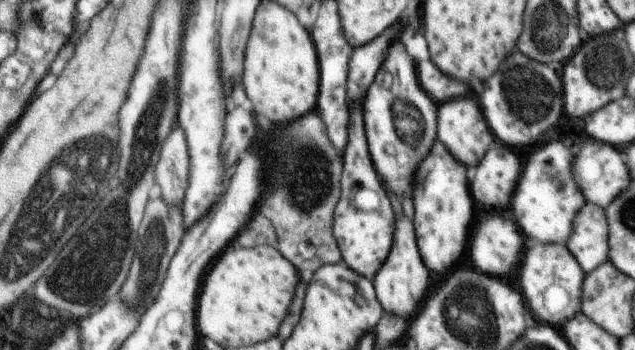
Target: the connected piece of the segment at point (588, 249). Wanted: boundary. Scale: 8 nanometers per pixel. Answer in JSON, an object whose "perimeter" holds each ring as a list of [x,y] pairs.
{"perimeter":[[[587,202],[572,222],[572,234],[565,244],[585,273],[608,262],[608,218],[606,210]]]}

